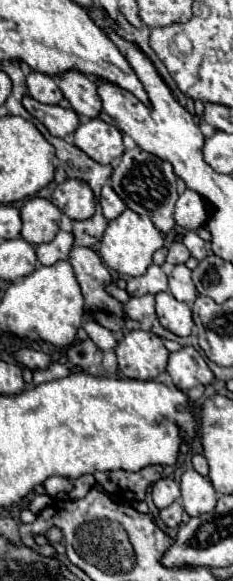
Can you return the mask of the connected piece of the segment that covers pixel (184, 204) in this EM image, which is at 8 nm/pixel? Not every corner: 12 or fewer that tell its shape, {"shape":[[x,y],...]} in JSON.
{"shape":[[185,189],[175,205],[175,223],[197,231],[207,223],[209,203]]}

